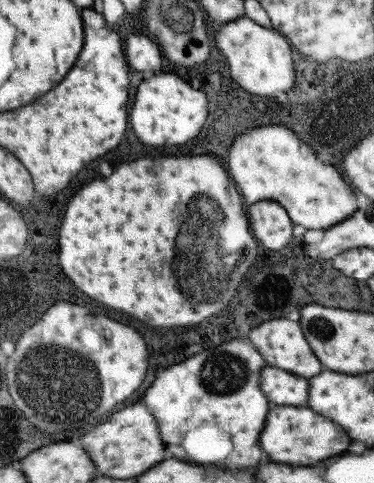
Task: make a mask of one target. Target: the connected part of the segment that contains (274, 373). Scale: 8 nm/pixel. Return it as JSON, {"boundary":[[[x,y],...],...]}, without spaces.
{"boundary":[[[265,366],[260,368],[258,381],[261,392],[272,406],[277,404],[305,406],[308,390],[306,378]]]}

